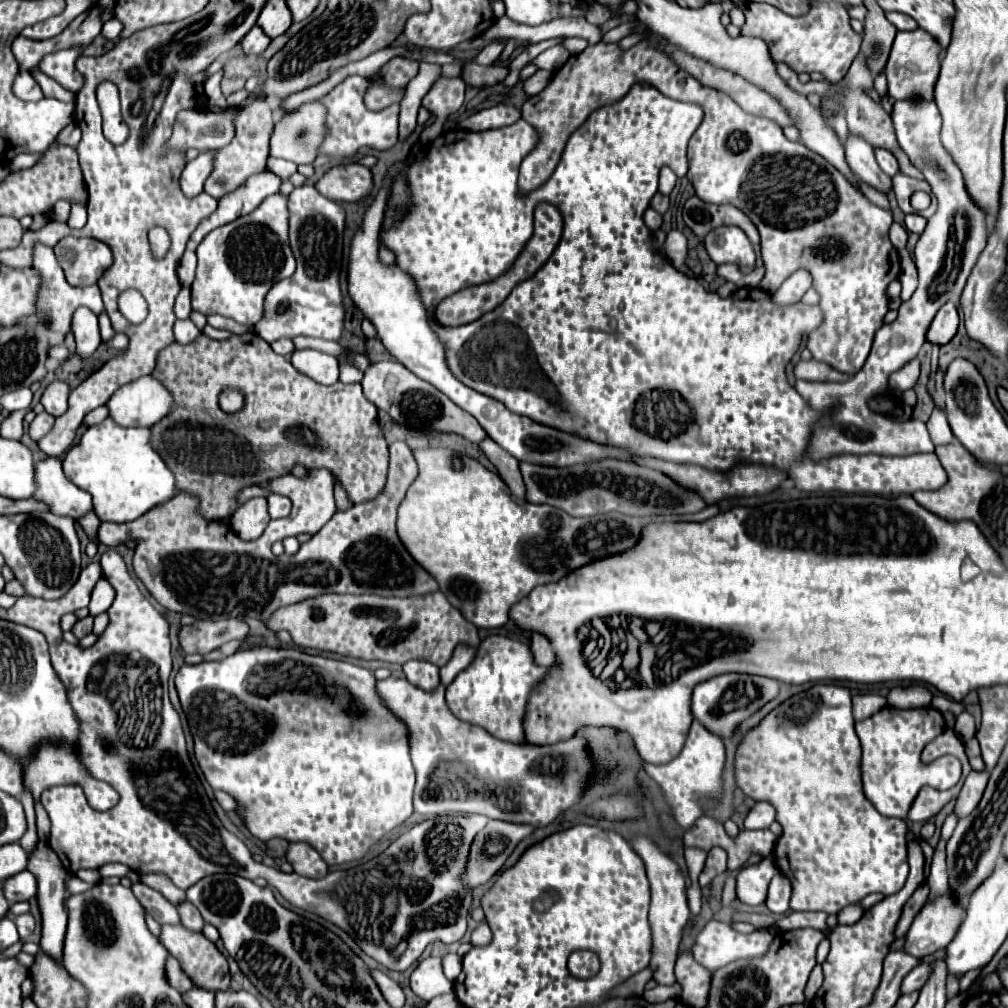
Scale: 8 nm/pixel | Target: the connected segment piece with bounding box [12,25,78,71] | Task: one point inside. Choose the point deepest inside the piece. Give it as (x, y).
(28, 53)

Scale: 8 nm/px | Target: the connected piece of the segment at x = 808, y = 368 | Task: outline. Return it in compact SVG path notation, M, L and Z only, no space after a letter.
M816 359L800 361L794 367L794 373L796 373L796 379L808 379L808 381L848 381L850 379L848 375L844 375Z

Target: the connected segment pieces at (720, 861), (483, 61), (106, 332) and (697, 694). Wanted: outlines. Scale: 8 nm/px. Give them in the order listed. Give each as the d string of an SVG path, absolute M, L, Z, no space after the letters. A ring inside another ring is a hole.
M714 847L707 854L704 870L698 878L701 888L706 887L718 875L724 873L727 868L727 853L722 847Z
M492 43L492 45L484 47L484 49L476 55L476 59L472 59L472 61L476 61L478 65L492 65L492 63L500 57L502 49L504 49L502 43Z
M102 313L98 319L100 319L100 333L102 333L102 339L104 339L104 343L106 343L106 341L110 341L110 339L116 335L116 331L112 329L110 319L108 319L106 313Z
M724 673L718 677L706 679L694 687L690 711L692 711L692 717L696 721L700 721L710 733L714 733L722 739L730 739L734 735L734 729L744 719L748 719L750 715L760 711L768 701L776 699L778 693L780 693L780 681L776 681L776 679L754 677L754 675L746 675L746 673Z

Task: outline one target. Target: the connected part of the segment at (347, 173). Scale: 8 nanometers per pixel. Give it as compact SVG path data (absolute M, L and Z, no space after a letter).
M360 163L332 167L316 187L332 201L360 201L372 193L372 173Z

